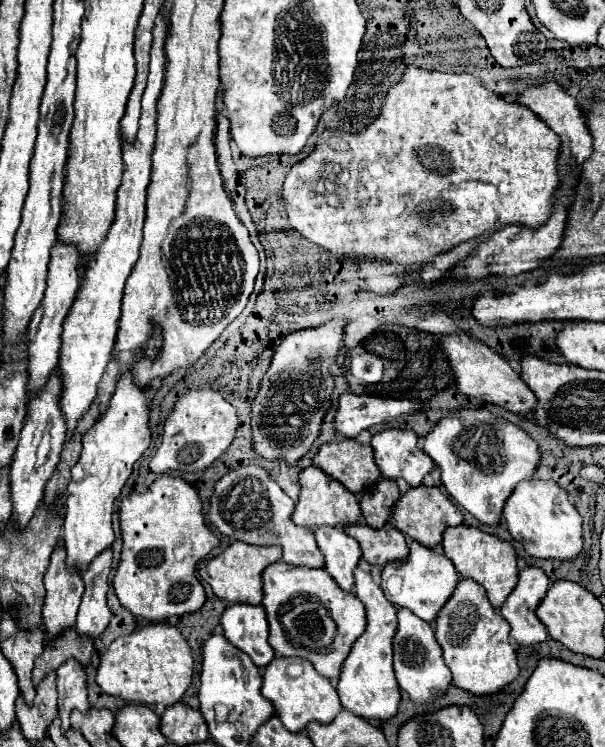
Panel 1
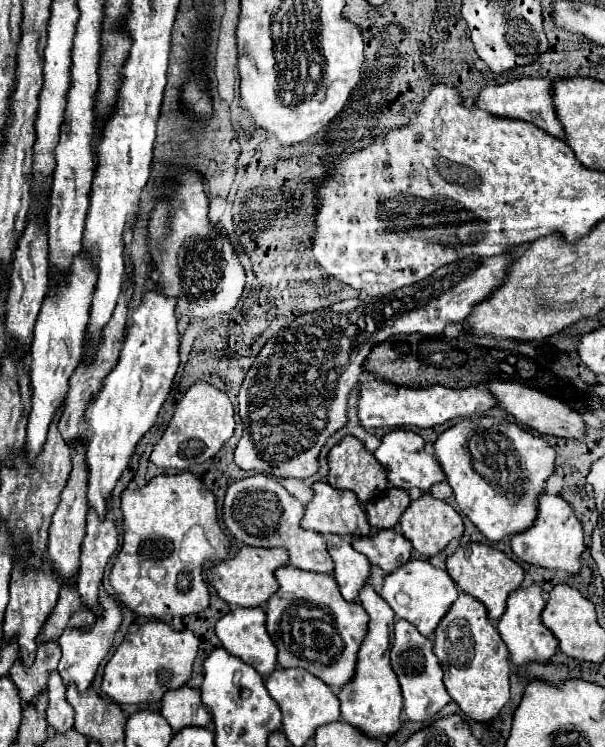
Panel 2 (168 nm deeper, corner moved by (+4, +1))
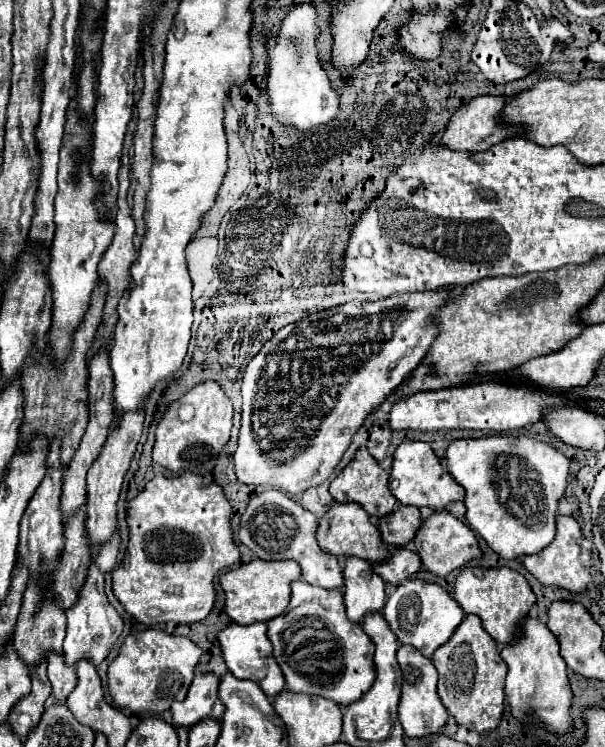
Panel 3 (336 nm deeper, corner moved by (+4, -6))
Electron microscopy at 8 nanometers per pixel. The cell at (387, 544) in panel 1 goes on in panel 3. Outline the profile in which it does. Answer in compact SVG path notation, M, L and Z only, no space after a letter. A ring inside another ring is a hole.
M397 548L387 562L375 564L375 574L379 574L385 582L397 586L415 576L421 570L421 558L411 548Z

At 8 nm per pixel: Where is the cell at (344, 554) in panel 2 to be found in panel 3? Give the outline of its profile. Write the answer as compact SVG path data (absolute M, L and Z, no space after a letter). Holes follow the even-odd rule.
M345 558L345 606L347 618L355 624L363 622L365 614L381 612L385 606L385 582L373 572L373 566L359 558Z

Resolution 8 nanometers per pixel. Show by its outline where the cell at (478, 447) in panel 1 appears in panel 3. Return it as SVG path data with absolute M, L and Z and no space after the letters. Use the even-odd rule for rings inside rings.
M527 436L455 440L447 448L449 474L465 488L469 526L505 560L537 554L555 538L557 506L565 496L569 460Z

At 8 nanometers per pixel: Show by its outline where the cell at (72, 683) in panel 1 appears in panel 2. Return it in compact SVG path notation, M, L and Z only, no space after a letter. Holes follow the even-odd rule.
M101 587L101 593L99 593L99 607L103 609L101 613L101 619L93 625L93 631L65 631L65 635L61 635L59 639L59 647L61 647L61 661L59 661L59 675L63 679L65 685L73 683L77 687L77 691L85 691L89 689L103 657L107 655L109 651L109 645L111 645L111 639L113 639L113 633L119 629L121 625L121 611L119 611L119 603L109 597L105 593L105 589Z

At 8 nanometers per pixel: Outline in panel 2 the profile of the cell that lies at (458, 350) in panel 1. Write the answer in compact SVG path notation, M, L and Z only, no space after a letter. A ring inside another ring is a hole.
M491 377L487 381L487 389L491 391L491 395L495 397L497 405L501 409L505 409L507 413L511 413L517 423L525 425L525 427L531 427L535 429L537 433L541 435L555 435L555 437L581 437L583 431L585 431L585 423L583 423L583 417L573 411L567 403L539 391L539 389L533 389L533 387L527 387L523 383L517 383L517 381L503 381L503 379L497 379L497 377Z

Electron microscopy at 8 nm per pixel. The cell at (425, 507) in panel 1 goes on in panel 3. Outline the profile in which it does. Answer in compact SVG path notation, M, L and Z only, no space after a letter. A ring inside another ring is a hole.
M447 510L435 512L433 516L429 516L429 518L423 522L423 526L421 526L421 530L417 532L417 536L415 536L413 542L415 542L417 554L419 554L421 562L423 562L423 566L425 566L429 572L433 572L433 574L437 574L437 576L443 576L443 578L445 578L447 574L451 574L455 568L461 568L461 566L465 566L467 562L483 556L483 552L481 552L481 548L479 548L479 544L477 544L475 532L473 532L471 528L467 528L459 518L455 518L453 514L449 514Z

